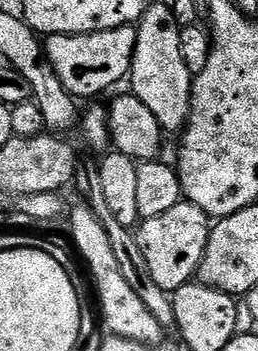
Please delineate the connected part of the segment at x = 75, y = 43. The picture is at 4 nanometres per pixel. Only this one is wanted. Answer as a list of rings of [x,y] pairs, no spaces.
[[[123,25],[97,33],[53,33],[43,42],[43,46],[49,63],[68,93],[76,99],[96,97],[131,74],[136,25]]]

